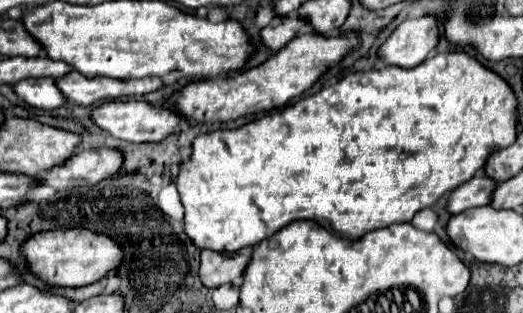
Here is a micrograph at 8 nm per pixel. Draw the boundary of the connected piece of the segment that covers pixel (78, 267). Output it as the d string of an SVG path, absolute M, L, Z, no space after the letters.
M53 229L31 235L23 243L23 257L31 269L49 285L83 287L99 281L111 269L117 269L123 263L123 247L107 235L99 235L89 229Z

